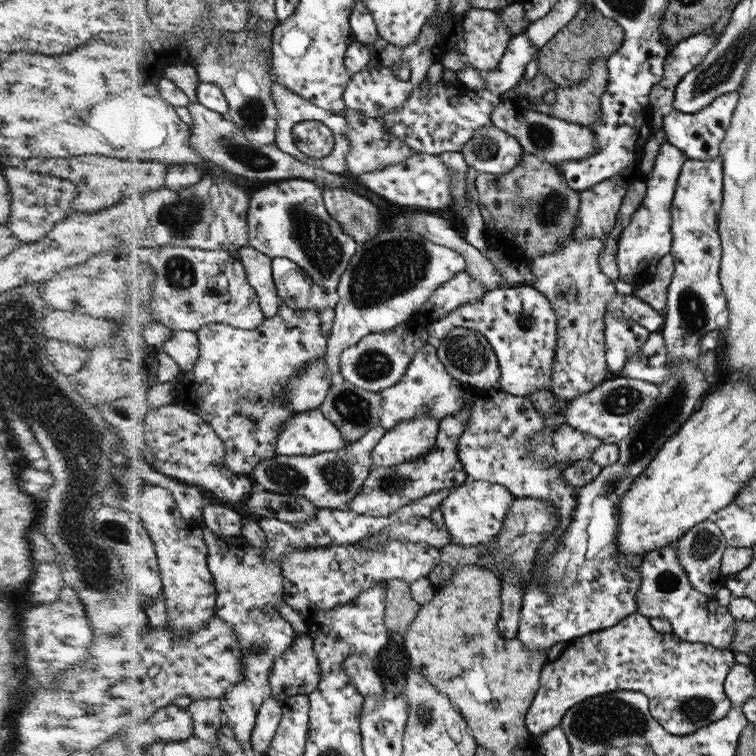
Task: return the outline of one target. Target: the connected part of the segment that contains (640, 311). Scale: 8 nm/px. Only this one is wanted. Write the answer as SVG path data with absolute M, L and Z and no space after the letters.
M616 294L609 301L606 316L611 314L621 314L625 318L633 319L649 332L657 332L665 322L663 313L659 313L650 303L643 302L634 295Z

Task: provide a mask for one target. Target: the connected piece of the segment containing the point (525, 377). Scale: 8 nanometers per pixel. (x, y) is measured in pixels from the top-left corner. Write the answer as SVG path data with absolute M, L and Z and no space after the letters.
M520 285L486 291L479 301L462 305L430 324L429 337L442 340L458 327L480 332L493 346L500 363L501 391L520 397L529 397L540 388L551 392L557 317L552 304L538 290Z

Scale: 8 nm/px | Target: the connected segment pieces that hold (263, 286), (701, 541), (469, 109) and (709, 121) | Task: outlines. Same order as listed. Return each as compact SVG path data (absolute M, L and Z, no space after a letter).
M246 246L239 252L249 271L250 281L258 290L265 316L267 319L275 318L285 304L275 280L275 259L252 246Z
M708 519L693 526L692 529L676 543L678 555L681 558L681 566L688 572L689 580L702 594L713 595L724 588L728 576L721 570L721 558L725 550L729 548L724 538L724 532L714 519Z
M424 80L404 105L380 120L412 154L439 156L442 153L461 152L473 140L473 134L478 129L492 125L492 114L498 104L501 104L501 97L488 89L474 91L466 88L460 80L454 85L442 83L442 80L440 83L426 83Z
M738 91L715 98L706 108L692 114L672 108L664 114L662 128L666 131L666 142L685 151L692 160L714 160L719 157L720 144L730 126L734 108L738 104Z

